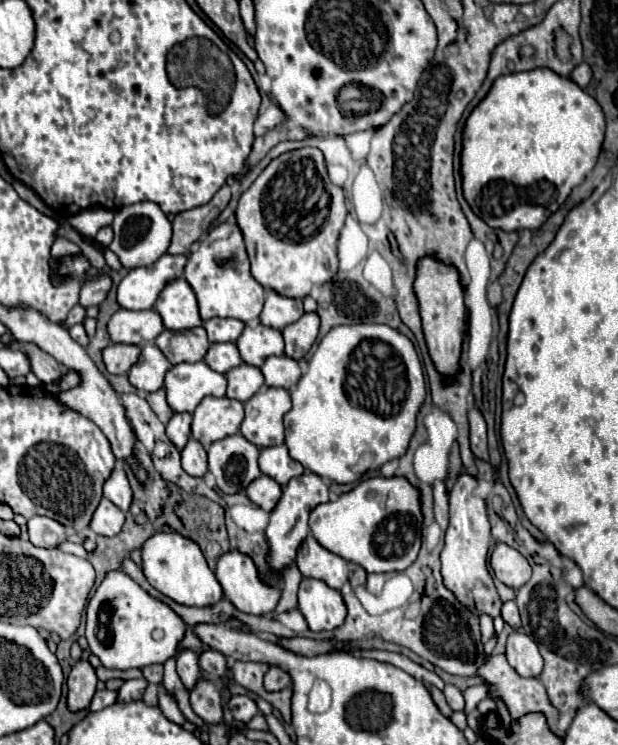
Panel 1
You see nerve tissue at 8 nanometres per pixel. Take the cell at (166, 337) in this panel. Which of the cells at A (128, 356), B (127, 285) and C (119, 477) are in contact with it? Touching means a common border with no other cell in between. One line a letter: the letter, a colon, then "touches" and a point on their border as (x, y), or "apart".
A: apart
B: apart
C: apart

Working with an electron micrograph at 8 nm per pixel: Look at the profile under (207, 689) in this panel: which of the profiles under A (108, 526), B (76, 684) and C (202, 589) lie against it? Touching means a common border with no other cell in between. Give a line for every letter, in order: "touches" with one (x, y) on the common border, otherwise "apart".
A: apart
B: apart
C: apart

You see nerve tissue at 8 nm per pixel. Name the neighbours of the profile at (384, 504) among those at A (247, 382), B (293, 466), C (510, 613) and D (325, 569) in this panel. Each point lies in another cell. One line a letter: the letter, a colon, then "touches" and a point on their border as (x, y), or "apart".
A: apart
B: apart
C: apart
D: touches (328, 549)

